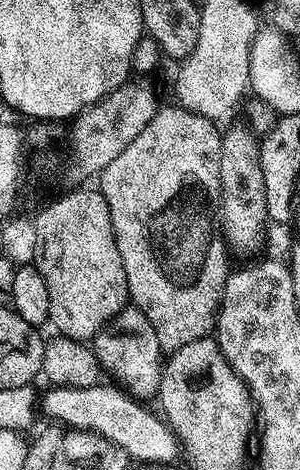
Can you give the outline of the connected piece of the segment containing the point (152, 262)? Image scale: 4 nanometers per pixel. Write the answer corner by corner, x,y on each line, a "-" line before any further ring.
179,104
172,106
161,105
156,111
156,115
106,164
106,168
98,175
98,188
102,196
106,196
106,204
110,204
110,220
114,228
114,236
118,244
118,256
122,256
122,268
126,268
126,284
128,285
128,297
131,305
139,308
150,320
150,325
154,328
154,333
158,335
158,344
161,351
171,352
182,348
182,344
190,344
190,340
207,338
213,333
216,324
216,315
220,309
220,297
224,294
224,285
230,273
228,266
229,243
226,241
223,229
218,228
218,211
221,207
222,180
219,178
219,152
222,130
213,119
202,116
198,112
188,110

